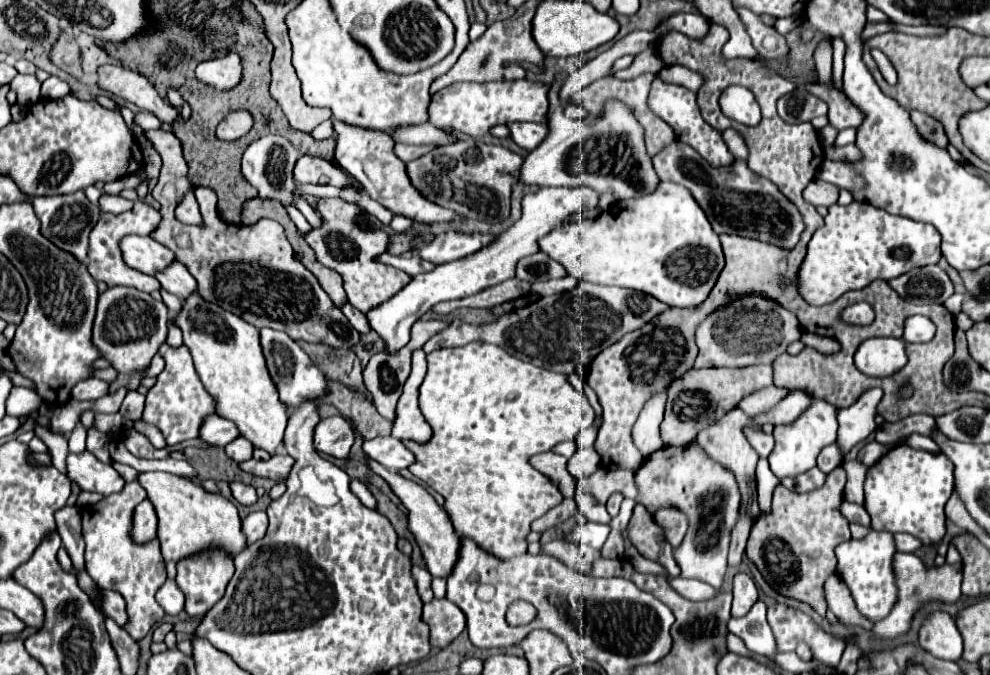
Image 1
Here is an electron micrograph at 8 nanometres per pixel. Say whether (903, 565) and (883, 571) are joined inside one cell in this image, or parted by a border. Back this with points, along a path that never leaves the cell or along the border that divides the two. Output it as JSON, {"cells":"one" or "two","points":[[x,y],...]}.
{"cells":"two","points":[[874,623],[886,618],[892,612],[892,608],[898,603],[899,588],[893,565],[894,556],[897,551]]}

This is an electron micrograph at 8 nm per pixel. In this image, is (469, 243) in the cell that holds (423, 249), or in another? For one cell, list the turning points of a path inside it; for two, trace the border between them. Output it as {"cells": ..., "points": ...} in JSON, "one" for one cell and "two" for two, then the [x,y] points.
{"cells":"one","points":[[433,252],[460,251]]}

